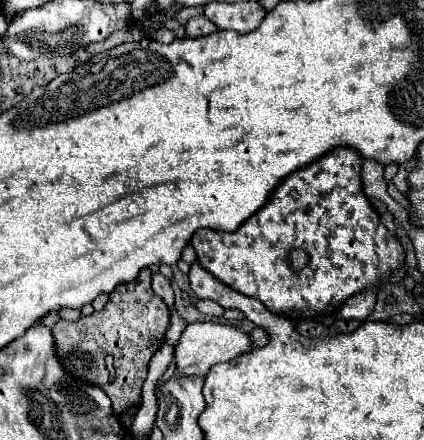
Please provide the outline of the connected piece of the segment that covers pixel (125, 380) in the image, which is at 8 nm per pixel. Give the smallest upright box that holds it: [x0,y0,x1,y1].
[53,267,169,415]

